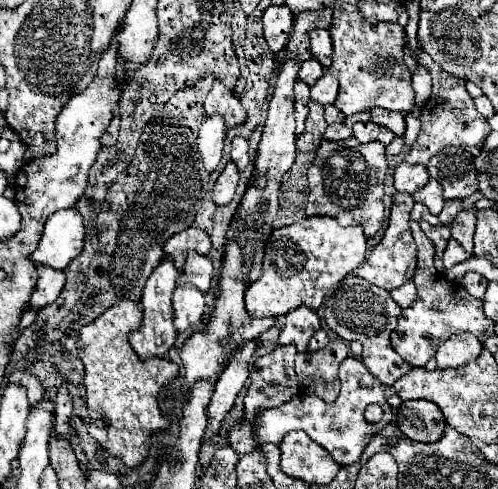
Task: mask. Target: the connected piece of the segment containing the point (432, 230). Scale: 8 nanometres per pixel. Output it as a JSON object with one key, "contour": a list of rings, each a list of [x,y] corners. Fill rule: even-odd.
{"contour":[[[420,221],[420,227],[422,227],[422,231],[426,233],[426,237],[428,237],[428,239],[434,243],[434,247],[436,247],[434,267],[440,269],[440,271],[444,271],[444,267],[442,267],[442,253],[444,253],[444,249],[446,249],[446,243],[448,243],[448,237],[450,237],[450,227],[446,227],[446,225],[434,227],[434,225],[430,225],[428,221]]]}

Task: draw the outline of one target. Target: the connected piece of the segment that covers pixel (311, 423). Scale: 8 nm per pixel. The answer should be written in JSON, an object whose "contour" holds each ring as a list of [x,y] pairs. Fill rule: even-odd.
{"contour":[[[346,357],[340,363],[340,395],[336,397],[334,403],[326,403],[320,397],[292,397],[288,403],[282,403],[278,407],[260,407],[258,415],[254,421],[248,419],[240,419],[236,423],[228,425],[228,443],[230,447],[236,451],[236,455],[246,455],[252,451],[254,445],[258,443],[280,443],[282,437],[288,431],[296,431],[302,429],[310,439],[314,439],[320,447],[324,447],[332,459],[340,465],[350,465],[356,463],[370,437],[374,433],[378,433],[382,427],[386,427],[392,421],[392,407],[386,403],[384,397],[384,385],[364,367],[364,363],[360,363],[360,359],[356,357]],[[370,403],[378,403],[384,409],[384,417],[380,423],[366,423],[364,419],[364,409]]]}

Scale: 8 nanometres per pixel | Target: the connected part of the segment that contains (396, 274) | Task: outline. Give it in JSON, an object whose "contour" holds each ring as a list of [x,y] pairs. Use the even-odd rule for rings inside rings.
{"contour":[[[396,193],[394,195],[394,205],[392,205],[392,213],[390,213],[390,223],[388,229],[382,237],[382,241],[372,249],[370,257],[358,267],[358,277],[390,291],[396,289],[400,285],[404,285],[406,281],[412,279],[414,271],[416,271],[416,243],[412,239],[410,233],[410,211],[412,211],[414,199],[408,193]]]}

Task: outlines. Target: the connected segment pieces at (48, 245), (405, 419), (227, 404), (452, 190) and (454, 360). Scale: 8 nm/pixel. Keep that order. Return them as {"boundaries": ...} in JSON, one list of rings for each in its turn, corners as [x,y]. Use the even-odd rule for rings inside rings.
{"boundaries":[[[[72,207],[56,211],[48,217],[38,249],[32,253],[36,265],[50,265],[52,269],[66,269],[70,261],[82,251],[84,219]]],[[[404,401],[396,409],[396,425],[412,441],[434,443],[442,437],[446,419],[432,401]]],[[[250,339],[244,347],[240,347],[240,351],[236,351],[236,355],[232,355],[230,365],[222,371],[222,375],[216,383],[216,391],[208,405],[208,427],[206,427],[204,441],[212,439],[218,433],[224,415],[234,407],[236,395],[248,379],[248,373],[250,373],[248,361],[250,361],[254,349],[256,349],[256,339]]],[[[450,151],[434,155],[426,165],[432,179],[444,189],[444,199],[464,199],[478,189],[474,157],[468,151]]],[[[450,335],[436,351],[438,367],[462,367],[482,353],[482,343],[474,335]]]]}

